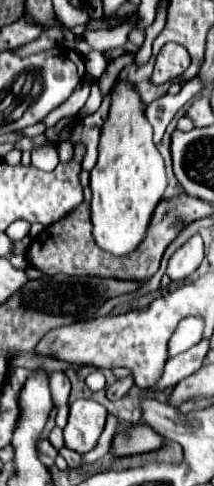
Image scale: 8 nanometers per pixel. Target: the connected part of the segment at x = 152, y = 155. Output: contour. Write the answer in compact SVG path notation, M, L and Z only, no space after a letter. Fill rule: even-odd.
M132 83L112 85L108 119L102 125L98 163L90 171L92 225L98 247L120 257L134 251L146 235L148 217L164 197L166 171L162 155L152 141L152 127L144 115L146 107Z

